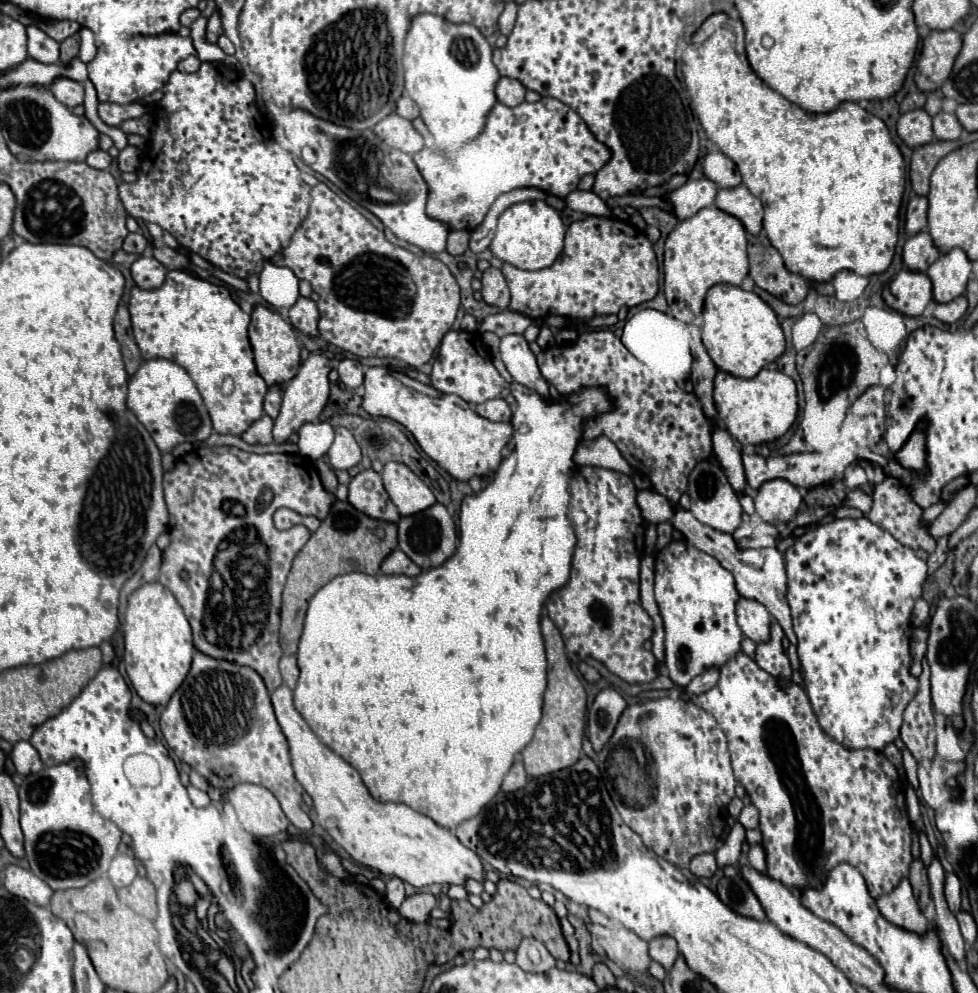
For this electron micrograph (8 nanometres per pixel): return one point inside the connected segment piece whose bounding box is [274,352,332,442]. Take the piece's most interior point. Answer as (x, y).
(305, 395)

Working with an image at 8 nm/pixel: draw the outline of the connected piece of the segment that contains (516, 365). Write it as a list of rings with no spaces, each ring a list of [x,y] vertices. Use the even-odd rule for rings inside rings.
[[[520,334],[504,336],[500,340],[500,356],[502,356],[506,370],[516,382],[520,382],[526,388],[536,390],[546,400],[550,398],[548,382],[542,378],[538,364],[536,364],[536,356],[528,348],[528,342],[524,340],[524,336]]]

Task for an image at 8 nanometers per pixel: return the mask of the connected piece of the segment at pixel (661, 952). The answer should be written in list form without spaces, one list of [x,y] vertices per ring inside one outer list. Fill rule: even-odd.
[[[656,936],[650,940],[650,958],[660,962],[666,970],[674,964],[678,954],[678,944],[672,936]]]

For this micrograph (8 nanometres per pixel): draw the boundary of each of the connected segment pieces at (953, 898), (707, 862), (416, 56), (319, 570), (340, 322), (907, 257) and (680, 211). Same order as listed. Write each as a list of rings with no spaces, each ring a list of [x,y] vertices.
[[[948,874],[944,882],[944,896],[952,914],[960,912],[960,880],[956,874]]]
[[[706,852],[706,854],[694,856],[694,858],[690,860],[688,868],[690,868],[692,874],[696,874],[696,876],[700,876],[700,878],[708,878],[708,876],[712,876],[712,874],[716,872],[718,866],[716,866],[714,854],[712,854],[712,852]]]
[[[418,14],[412,20],[410,32],[404,44],[404,88],[406,94],[418,104],[420,118],[430,130],[436,146],[446,146],[450,142],[470,142],[474,140],[486,124],[486,116],[496,104],[496,82],[500,80],[498,68],[492,62],[492,48],[488,48],[486,38],[472,24],[452,24],[434,14]]]
[[[336,500],[330,514],[322,520],[320,528],[310,536],[306,546],[296,554],[284,592],[282,592],[282,624],[280,624],[280,646],[284,654],[296,654],[296,644],[300,640],[308,600],[324,586],[328,580],[354,572],[358,566],[360,572],[376,574],[382,560],[398,546],[396,524],[384,524],[382,520],[372,520],[362,512],[354,510],[348,502]]]
[[[324,182],[310,188],[310,208],[290,244],[270,258],[276,266],[288,266],[298,278],[308,280],[318,298],[320,336],[356,356],[394,358],[412,368],[424,366],[438,348],[444,334],[452,328],[460,306],[456,278],[446,264],[434,256],[416,256],[410,250],[386,240],[384,232],[372,226],[356,208],[336,196]]]
[[[918,232],[916,236],[910,236],[904,244],[902,262],[912,272],[926,272],[932,262],[936,262],[940,256],[940,250],[932,244],[932,238],[928,232]]]
[[[700,178],[700,180],[688,180],[684,186],[676,188],[674,192],[666,194],[664,198],[672,202],[672,208],[678,216],[678,220],[686,220],[686,218],[694,216],[698,210],[712,206],[716,192],[718,192],[716,182],[712,182],[708,178]]]

